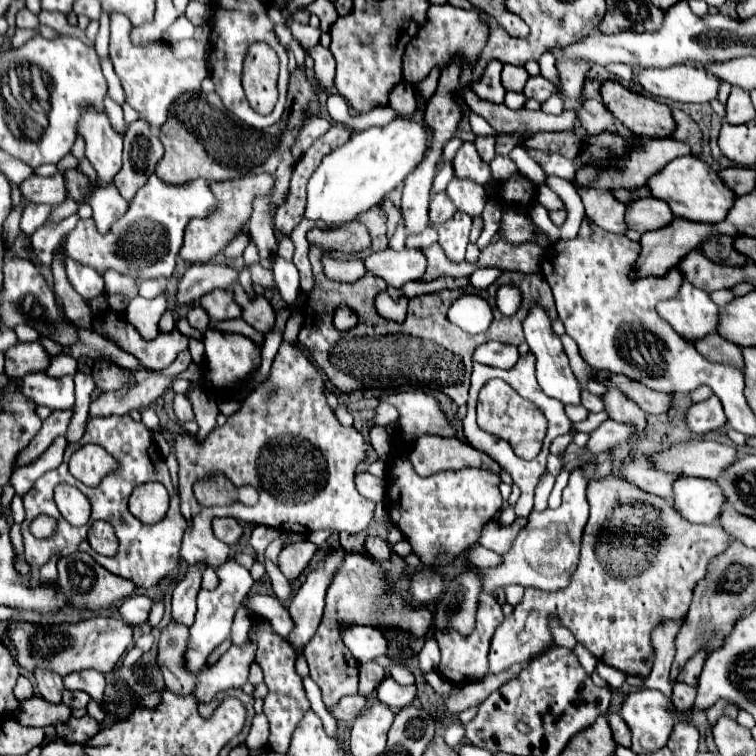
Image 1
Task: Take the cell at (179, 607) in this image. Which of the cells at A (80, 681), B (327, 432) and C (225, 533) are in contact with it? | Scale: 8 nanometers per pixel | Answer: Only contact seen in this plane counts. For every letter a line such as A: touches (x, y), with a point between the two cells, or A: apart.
A: apart
B: touches (198, 563)
C: apart

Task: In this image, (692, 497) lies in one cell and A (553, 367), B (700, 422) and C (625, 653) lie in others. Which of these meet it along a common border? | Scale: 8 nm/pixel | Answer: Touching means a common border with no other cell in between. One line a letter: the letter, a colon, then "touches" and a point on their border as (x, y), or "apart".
A: apart
B: apart
C: touches (685, 517)

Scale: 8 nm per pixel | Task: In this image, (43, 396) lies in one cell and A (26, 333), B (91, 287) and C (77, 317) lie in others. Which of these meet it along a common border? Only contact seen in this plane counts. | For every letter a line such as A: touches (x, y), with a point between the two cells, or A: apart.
A: apart
B: apart
C: apart

